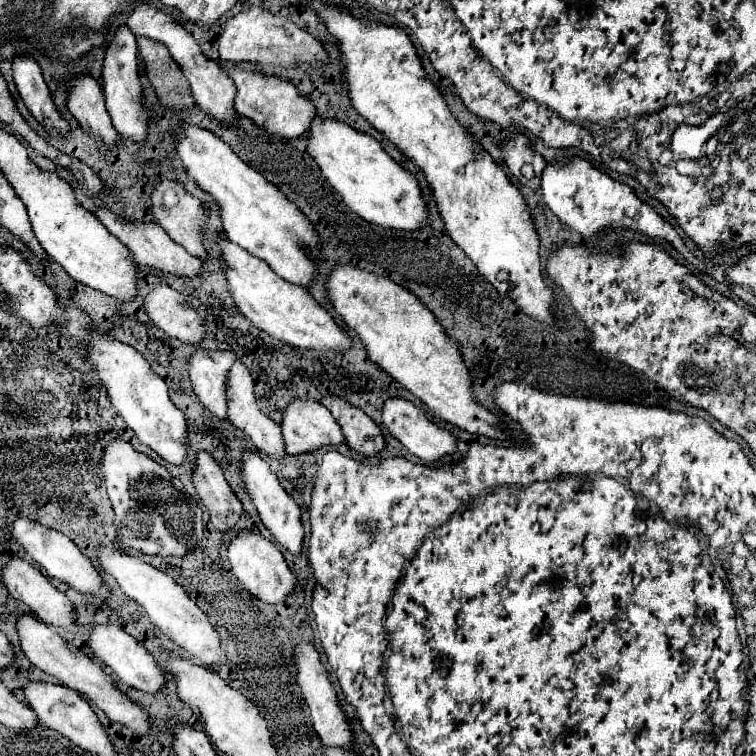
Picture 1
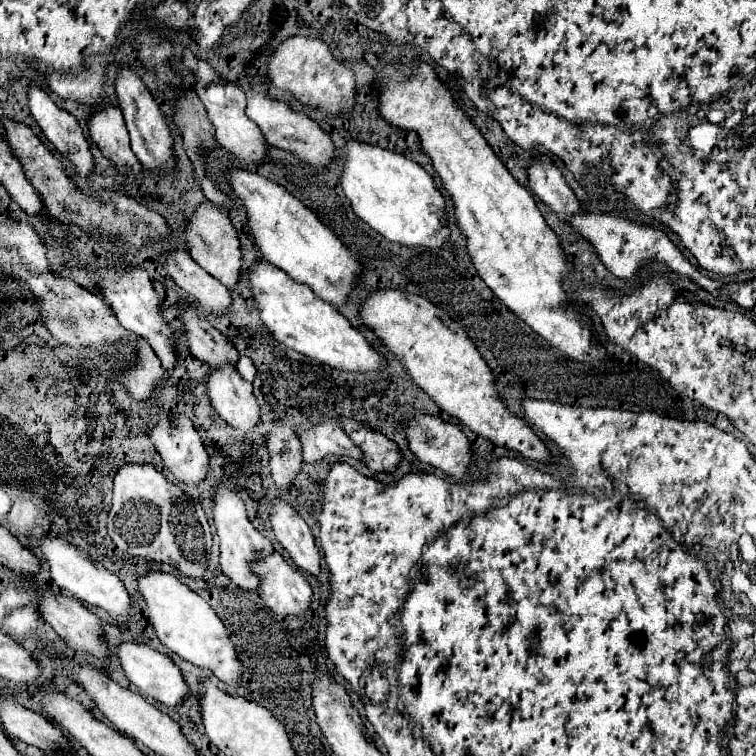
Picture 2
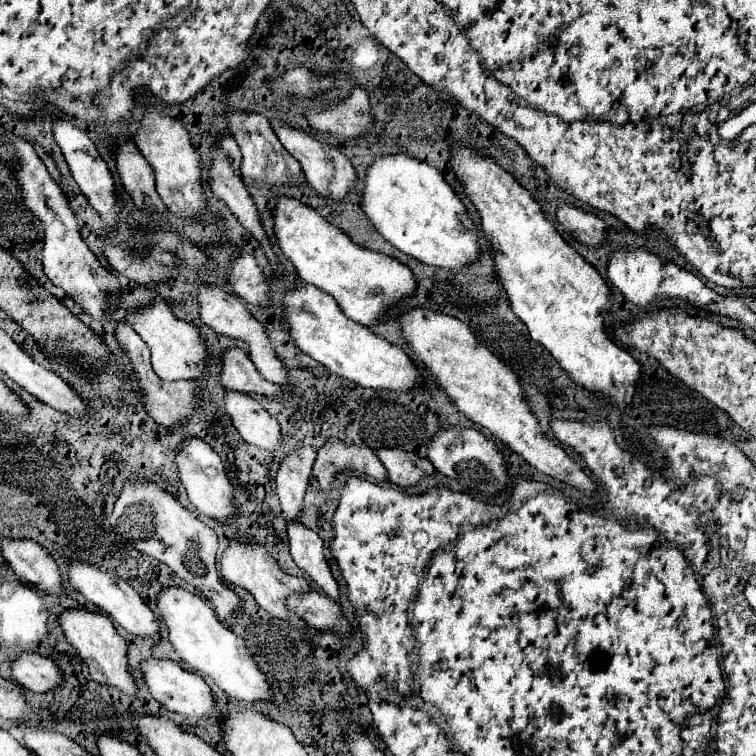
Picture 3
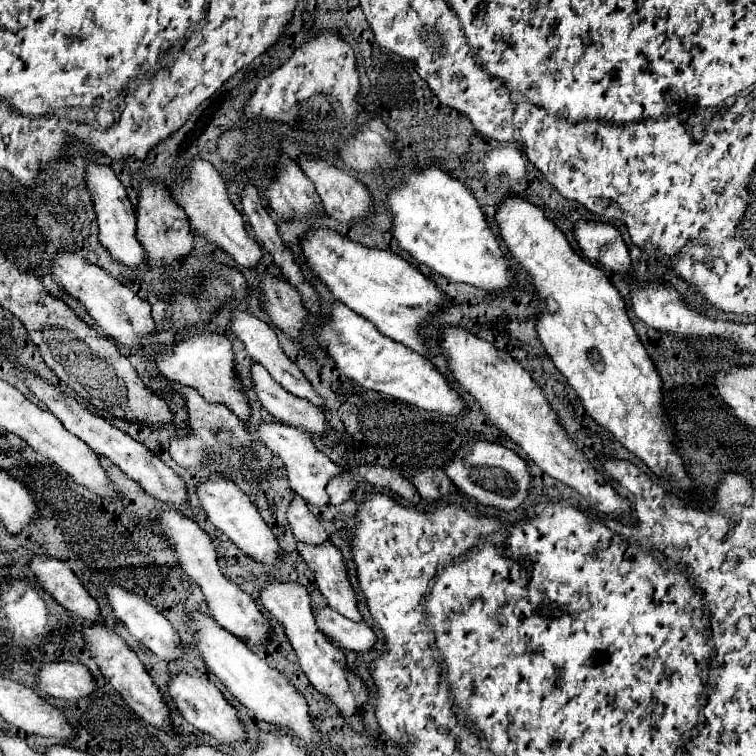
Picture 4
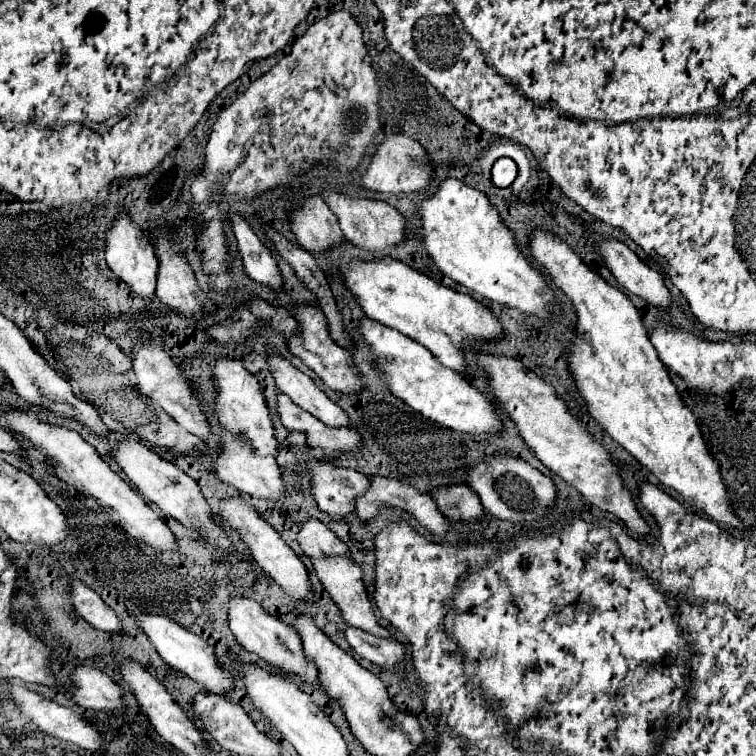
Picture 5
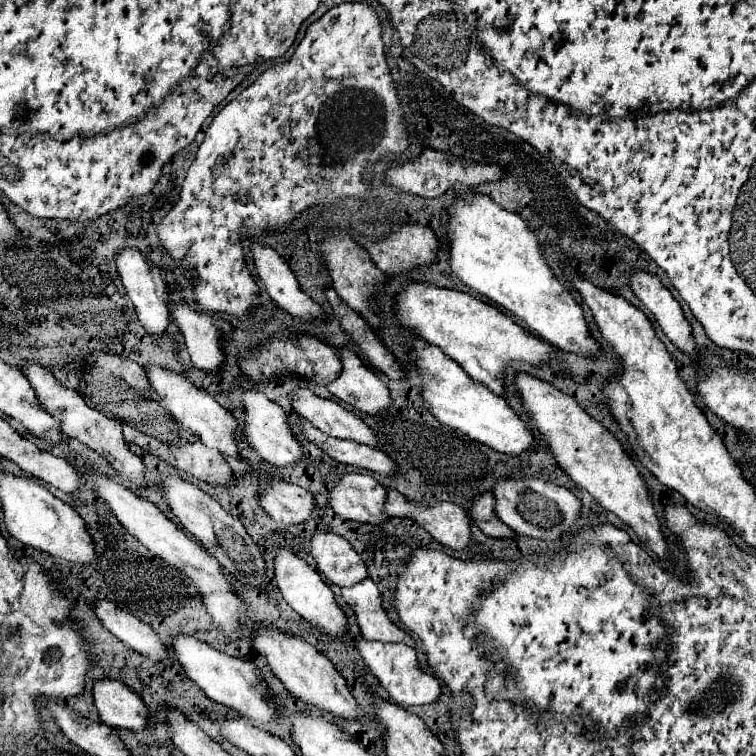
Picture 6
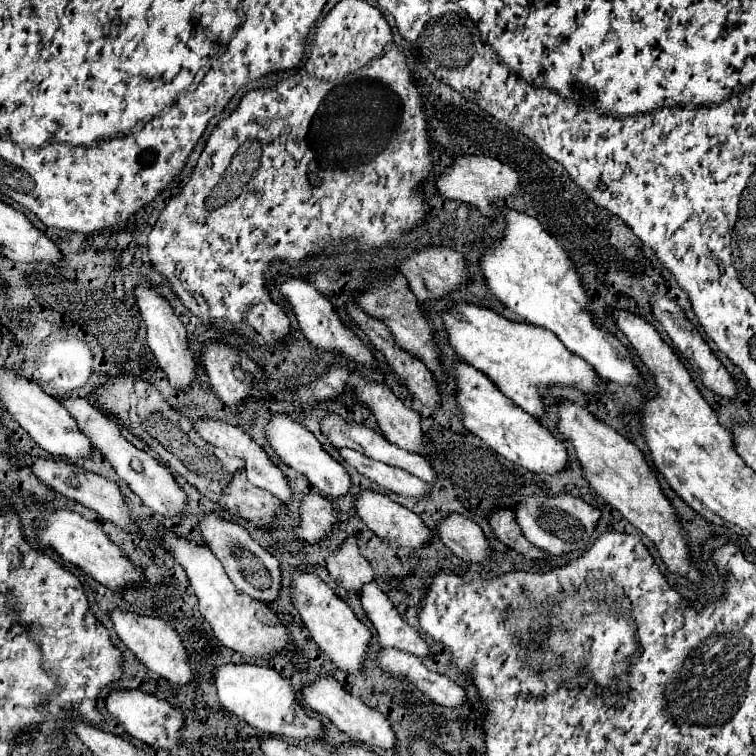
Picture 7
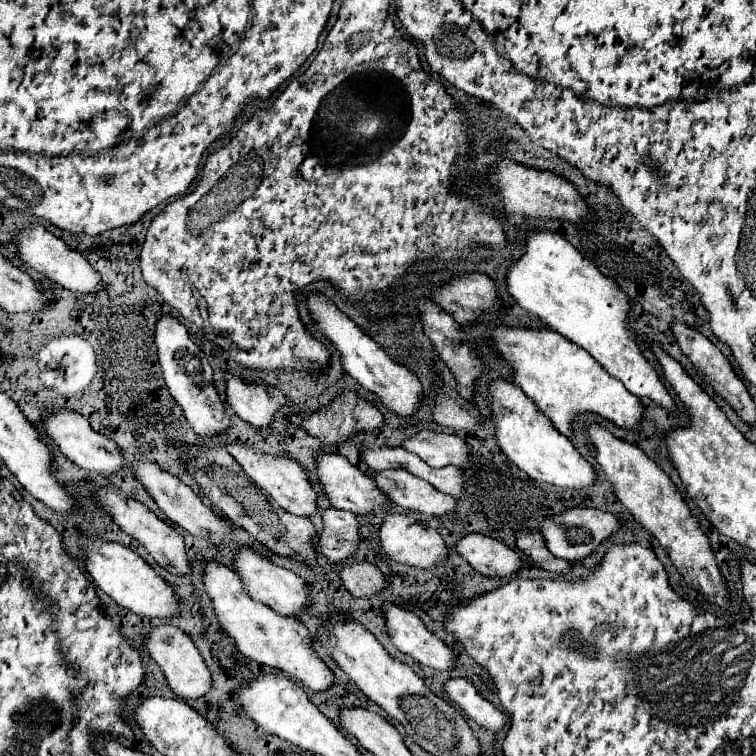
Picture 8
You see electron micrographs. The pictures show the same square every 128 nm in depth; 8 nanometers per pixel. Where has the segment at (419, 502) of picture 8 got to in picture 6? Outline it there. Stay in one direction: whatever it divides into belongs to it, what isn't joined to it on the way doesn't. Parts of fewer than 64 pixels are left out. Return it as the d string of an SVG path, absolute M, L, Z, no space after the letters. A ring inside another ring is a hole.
M302 420L302 432L310 442L318 444L328 456L332 456L340 464L364 468L364 470L370 470L370 472L376 472L382 476L398 474L398 464L394 464L394 460L390 460L384 452L380 452L376 448L370 448L364 444L354 444L350 440L330 438L330 436L322 434L318 428L314 428L312 424L308 424L306 420Z

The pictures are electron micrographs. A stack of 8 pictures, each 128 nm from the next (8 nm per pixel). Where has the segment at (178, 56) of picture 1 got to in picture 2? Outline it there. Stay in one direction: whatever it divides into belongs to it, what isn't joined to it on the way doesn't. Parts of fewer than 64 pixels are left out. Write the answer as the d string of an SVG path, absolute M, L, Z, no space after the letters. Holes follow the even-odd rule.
M190 50L184 52L184 66L190 68L196 76L198 76L198 82L196 82L196 94L200 96L202 104L206 106L206 112L208 112L208 118L212 120L214 128L216 128L216 140L218 144L234 154L236 158L252 164L252 162L266 162L266 152L268 152L268 142L266 138L262 136L262 130L258 128L258 124L254 124L248 116L246 116L246 94L240 86L236 84L230 84L230 82L224 82L208 62L204 60L198 60L194 58L194 54Z

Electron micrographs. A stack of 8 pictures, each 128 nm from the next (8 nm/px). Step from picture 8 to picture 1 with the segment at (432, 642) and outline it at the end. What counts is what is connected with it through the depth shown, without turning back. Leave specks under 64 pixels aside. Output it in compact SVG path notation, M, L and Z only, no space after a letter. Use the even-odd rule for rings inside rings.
M244 452L242 478L244 478L246 490L248 490L250 498L252 498L252 502L256 504L256 508L260 512L260 518L262 518L264 526L270 530L274 540L278 544L282 544L290 554L300 554L302 552L302 542L304 542L304 526L302 526L302 520L300 520L300 508L284 492L284 488L280 486L276 474L268 468L266 460L262 460L256 452Z

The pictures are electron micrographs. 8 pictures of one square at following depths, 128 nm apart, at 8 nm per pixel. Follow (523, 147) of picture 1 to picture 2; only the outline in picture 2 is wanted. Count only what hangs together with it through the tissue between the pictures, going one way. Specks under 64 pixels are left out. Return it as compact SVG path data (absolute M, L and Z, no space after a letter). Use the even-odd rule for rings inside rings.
M542 158L542 162L536 162L528 170L528 188L546 204L550 206L562 222L566 222L570 216L576 216L582 212L582 206L574 192L568 188L566 180L562 178L560 170Z

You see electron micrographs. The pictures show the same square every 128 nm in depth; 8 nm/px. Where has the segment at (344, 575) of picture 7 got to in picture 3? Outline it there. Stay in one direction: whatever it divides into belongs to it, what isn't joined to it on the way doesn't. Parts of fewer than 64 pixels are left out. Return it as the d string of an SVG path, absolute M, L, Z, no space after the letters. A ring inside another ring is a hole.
M308 446L308 448L292 450L288 456L282 458L276 476L276 488L282 502L282 516L288 524L296 522L298 514L302 512L302 500L308 488L308 476L312 472L314 456L316 450Z

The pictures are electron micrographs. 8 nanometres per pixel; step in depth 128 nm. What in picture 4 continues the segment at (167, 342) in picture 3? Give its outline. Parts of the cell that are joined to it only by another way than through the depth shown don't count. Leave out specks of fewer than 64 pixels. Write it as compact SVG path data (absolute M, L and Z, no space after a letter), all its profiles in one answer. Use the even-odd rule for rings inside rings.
M204 332L200 336L192 336L180 344L174 344L164 354L152 354L152 358L158 364L158 370L166 378L196 388L200 392L200 396L206 398L208 402L224 404L240 418L240 422L248 422L250 402L248 402L248 396L238 380L234 350L232 350L232 344L226 336Z

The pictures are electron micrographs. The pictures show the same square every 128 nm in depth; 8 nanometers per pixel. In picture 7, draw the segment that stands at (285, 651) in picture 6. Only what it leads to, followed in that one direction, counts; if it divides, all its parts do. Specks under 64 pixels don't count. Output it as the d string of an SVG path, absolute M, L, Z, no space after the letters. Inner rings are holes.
M320 676L312 682L312 686L306 686L302 704L306 708L318 712L318 714L328 716L338 730L350 734L356 742L364 742L364 744L370 744L370 746L380 746L384 750L396 750L396 736L394 736L386 716L382 716L378 710L366 706L362 700L350 696L332 676Z

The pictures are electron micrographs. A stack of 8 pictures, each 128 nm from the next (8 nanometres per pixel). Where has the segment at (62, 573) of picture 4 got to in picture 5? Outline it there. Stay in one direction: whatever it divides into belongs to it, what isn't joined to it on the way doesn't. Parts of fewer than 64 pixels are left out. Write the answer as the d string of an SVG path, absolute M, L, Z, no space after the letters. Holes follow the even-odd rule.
M74 580L70 582L70 596L76 612L94 628L112 634L122 634L122 622L118 620L116 612L92 588L82 584L80 580Z

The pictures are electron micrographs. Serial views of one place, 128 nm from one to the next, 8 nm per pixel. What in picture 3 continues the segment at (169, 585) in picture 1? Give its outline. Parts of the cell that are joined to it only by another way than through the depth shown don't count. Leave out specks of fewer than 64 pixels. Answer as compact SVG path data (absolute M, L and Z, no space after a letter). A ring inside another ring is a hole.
M166 588L160 592L156 608L160 610L164 624L168 628L168 638L178 652L178 656L188 662L194 670L204 672L232 698L242 702L264 702L272 700L272 690L268 678L260 672L252 650L248 644L216 620L214 610L206 604L204 598L190 594L182 588Z

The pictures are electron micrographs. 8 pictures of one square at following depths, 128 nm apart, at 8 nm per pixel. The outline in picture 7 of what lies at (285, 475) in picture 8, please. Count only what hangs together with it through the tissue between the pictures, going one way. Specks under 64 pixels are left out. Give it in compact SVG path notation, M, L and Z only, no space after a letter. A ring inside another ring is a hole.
M194 420L194 430L206 440L210 442L212 446L218 446L222 450L226 450L230 456L238 456L244 460L244 470L246 470L246 478L256 484L258 488L264 488L268 492L272 492L280 502L288 504L292 500L292 490L290 490L290 484L286 480L286 476L280 472L280 468L268 458L268 454L246 434L242 432L242 428L238 426L230 426L230 424L224 424L222 420Z

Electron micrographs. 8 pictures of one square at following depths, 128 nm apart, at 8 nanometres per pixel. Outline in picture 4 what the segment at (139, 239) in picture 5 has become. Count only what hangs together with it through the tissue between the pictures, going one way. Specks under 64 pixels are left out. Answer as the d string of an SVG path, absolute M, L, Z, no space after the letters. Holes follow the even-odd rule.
M88 164L86 166L86 186L90 188L90 196L94 200L102 246L110 252L114 262L130 266L130 268L142 268L146 264L146 252L142 244L136 240L136 214L116 174L108 166Z

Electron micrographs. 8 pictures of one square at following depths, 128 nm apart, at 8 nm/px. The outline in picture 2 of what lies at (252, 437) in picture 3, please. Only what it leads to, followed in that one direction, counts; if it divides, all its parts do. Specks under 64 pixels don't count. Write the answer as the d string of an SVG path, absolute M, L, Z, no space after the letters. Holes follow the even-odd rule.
M226 366L210 374L208 396L214 410L230 426L250 434L262 422L256 396L252 394L252 384L246 382L234 368Z

